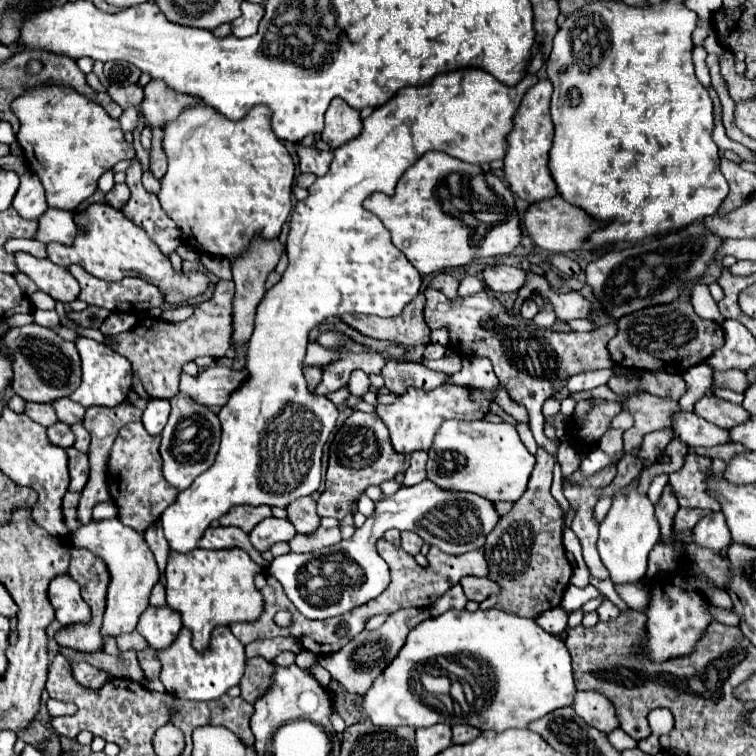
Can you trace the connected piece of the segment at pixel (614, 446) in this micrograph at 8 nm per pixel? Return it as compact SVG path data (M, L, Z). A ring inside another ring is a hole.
M608 430L602 440L600 440L600 448L606 452L606 454L616 454L616 452L622 452L622 434L624 430Z

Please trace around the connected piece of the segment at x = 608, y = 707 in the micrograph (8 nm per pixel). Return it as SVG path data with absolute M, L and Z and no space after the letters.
M594 690L578 692L572 708L586 724L594 726L596 730L600 730L604 734L620 728L620 720L616 716L614 704L600 692L594 692Z

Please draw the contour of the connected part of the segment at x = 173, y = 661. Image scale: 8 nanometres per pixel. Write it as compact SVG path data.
M218 626L212 632L212 642L210 650L206 652L196 652L190 644L190 632L182 628L178 638L168 650L160 650L160 660L162 660L162 674L160 680L164 688L178 698L186 700L216 700L222 694L226 694L228 688L240 684L244 676L244 666L246 666L246 654L244 646L236 636L232 636L230 628Z

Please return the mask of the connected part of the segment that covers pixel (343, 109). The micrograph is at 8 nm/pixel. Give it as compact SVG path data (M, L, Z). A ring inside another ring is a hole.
M342 98L332 100L326 110L326 128L322 130L322 140L334 150L344 146L348 140L354 140L362 132L360 112L344 104Z

